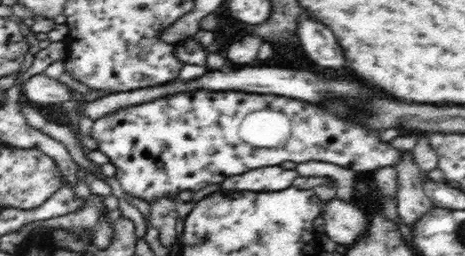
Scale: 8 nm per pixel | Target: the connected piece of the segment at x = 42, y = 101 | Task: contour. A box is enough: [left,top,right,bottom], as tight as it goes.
[21,73,74,110]

